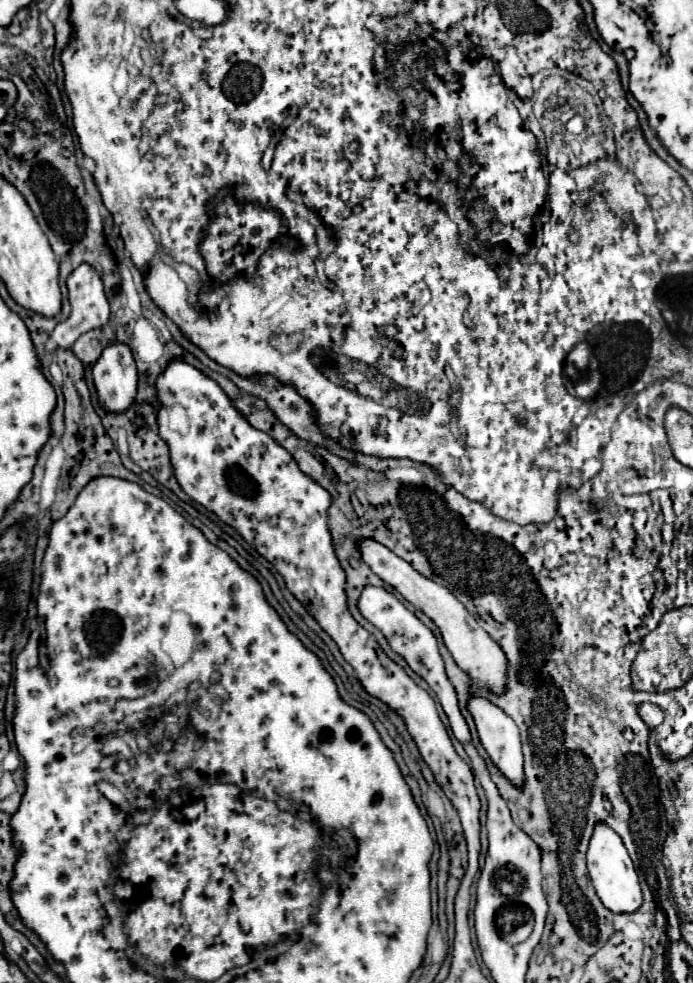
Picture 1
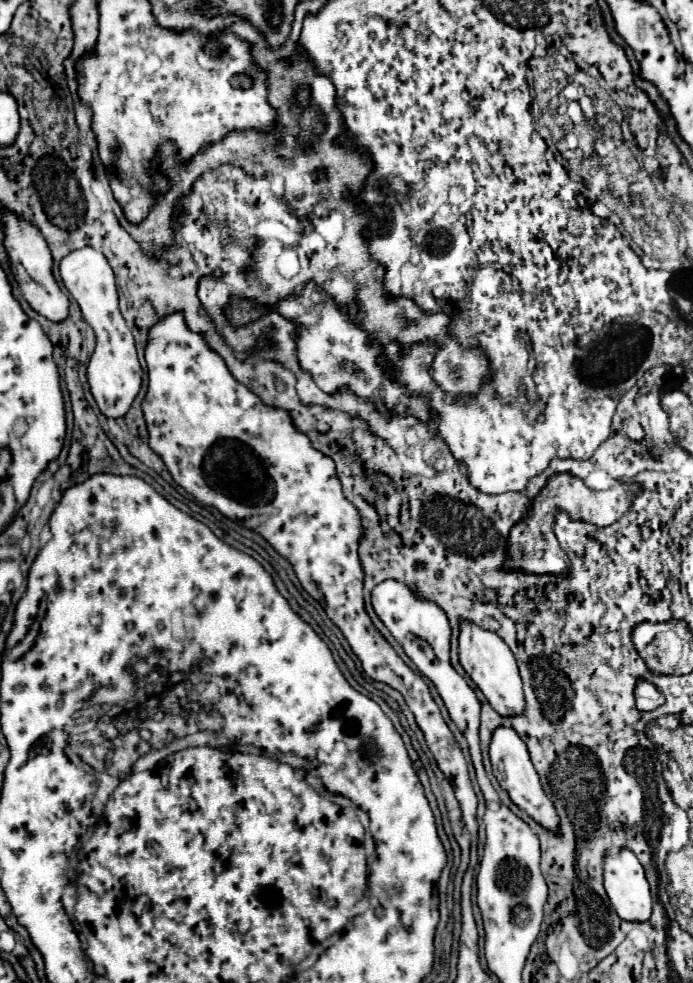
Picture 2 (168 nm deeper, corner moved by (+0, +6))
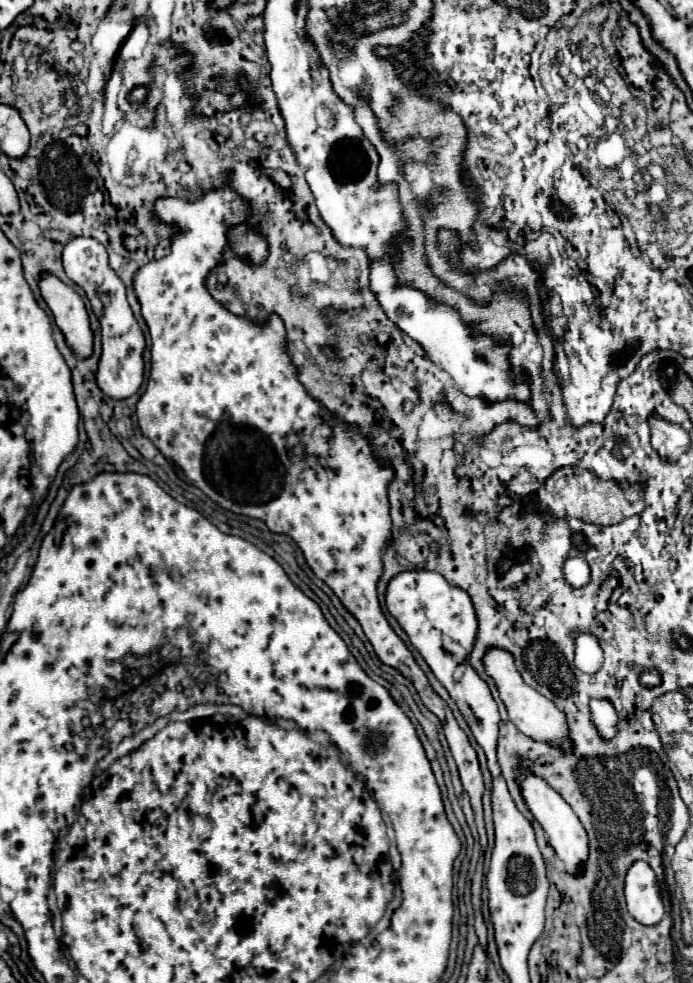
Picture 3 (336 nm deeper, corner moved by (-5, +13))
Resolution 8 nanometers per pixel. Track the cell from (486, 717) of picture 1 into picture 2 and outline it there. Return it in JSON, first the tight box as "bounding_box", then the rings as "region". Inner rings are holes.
{"bounding_box":[490,726,560,832],"region":[[[504,726],[496,728],[496,732],[492,736],[492,744],[490,744],[490,760],[492,760],[494,776],[500,782],[500,786],[508,792],[510,800],[520,810],[524,810],[530,818],[534,818],[542,828],[546,828],[548,832],[560,832],[560,818],[556,814],[556,808],[540,786],[540,778],[538,778],[538,774],[530,762],[526,744],[522,742],[522,738],[512,728],[504,728]]]}

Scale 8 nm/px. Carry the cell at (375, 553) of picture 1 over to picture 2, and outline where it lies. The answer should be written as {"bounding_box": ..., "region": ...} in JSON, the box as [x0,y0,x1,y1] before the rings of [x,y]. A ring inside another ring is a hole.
{"bounding_box":[460,622,524,716],"region":[[[462,622],[460,664],[500,716],[516,716],[524,712],[524,692],[522,692],[522,680],[518,674],[516,658],[512,656],[512,650],[506,646],[506,642],[500,640],[500,636],[482,630],[472,622]]]}

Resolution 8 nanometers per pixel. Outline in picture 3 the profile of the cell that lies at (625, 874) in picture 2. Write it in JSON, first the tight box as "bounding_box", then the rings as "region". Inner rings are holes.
{"bounding_box":[625,861,663,925],"region":[[[635,861],[625,875],[625,901],[635,921],[643,925],[657,925],[663,917],[663,901],[657,877],[649,863]]]}

